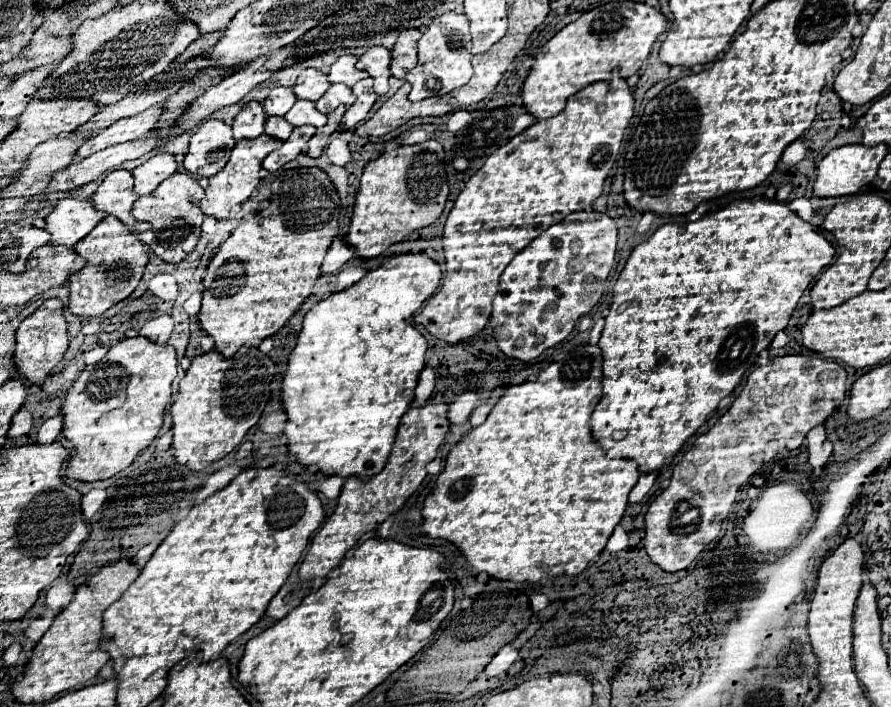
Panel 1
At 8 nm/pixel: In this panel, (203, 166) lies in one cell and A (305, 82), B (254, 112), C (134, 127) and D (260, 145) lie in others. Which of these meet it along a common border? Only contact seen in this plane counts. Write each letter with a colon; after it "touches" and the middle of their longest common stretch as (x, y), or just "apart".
A: apart
B: touches (232, 134)
C: apart
D: touches (225, 163)

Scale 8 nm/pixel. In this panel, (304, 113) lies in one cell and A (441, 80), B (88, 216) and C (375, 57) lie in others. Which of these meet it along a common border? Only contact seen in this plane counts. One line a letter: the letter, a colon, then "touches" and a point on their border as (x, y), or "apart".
A: apart
B: apart
C: apart

